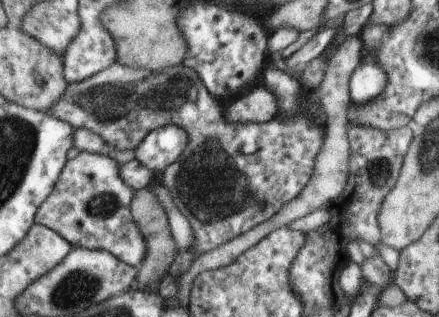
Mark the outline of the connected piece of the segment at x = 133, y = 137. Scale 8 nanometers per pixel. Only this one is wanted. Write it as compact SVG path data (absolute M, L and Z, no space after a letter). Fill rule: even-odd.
M323 51L305 66L299 81L302 92L300 101L305 107L299 115L286 118L278 114L268 122L230 122L226 113L223 113L223 107L209 93L199 74L183 64L151 72L115 62L100 71L99 75L71 84L71 88L66 89L66 96L61 96L52 111L47 113L74 127L87 128L100 134L118 152L136 150L146 135L168 125L182 127L188 132L190 142L183 155L165 170L162 177L174 204L189 219L196 233L194 247L188 252L177 253L176 261L169 269L173 275L182 275L199 254L250 232L259 223L267 221L268 217L277 216L285 205L301 196L310 184L315 159L323 147L327 133L326 115L320 106L318 88L326 75L328 65L326 51Z

